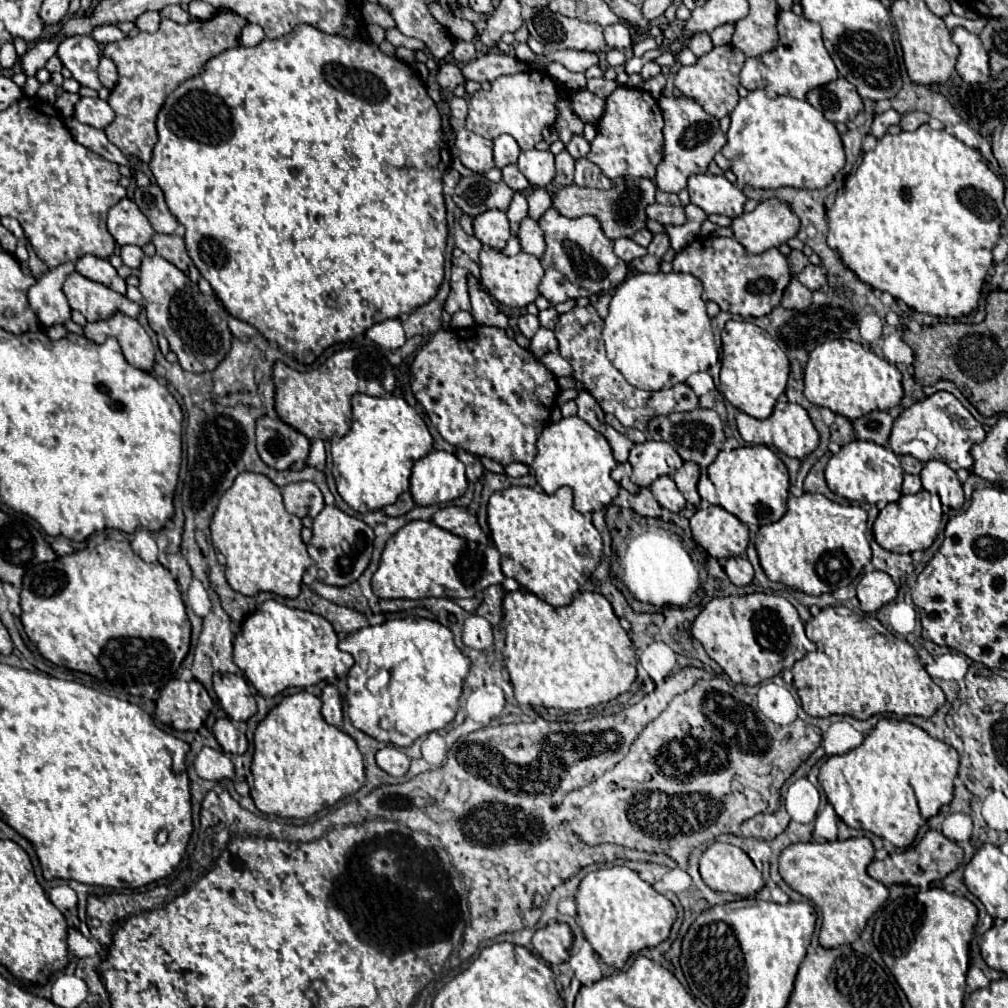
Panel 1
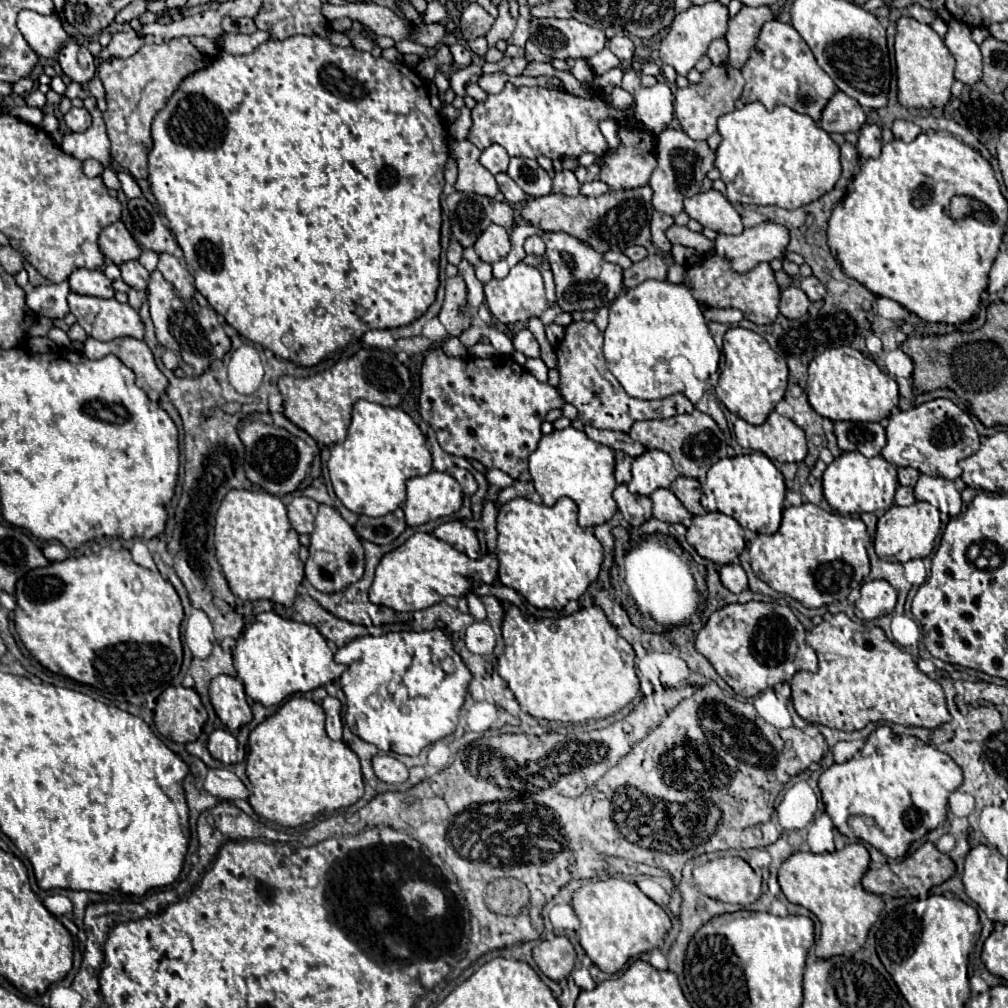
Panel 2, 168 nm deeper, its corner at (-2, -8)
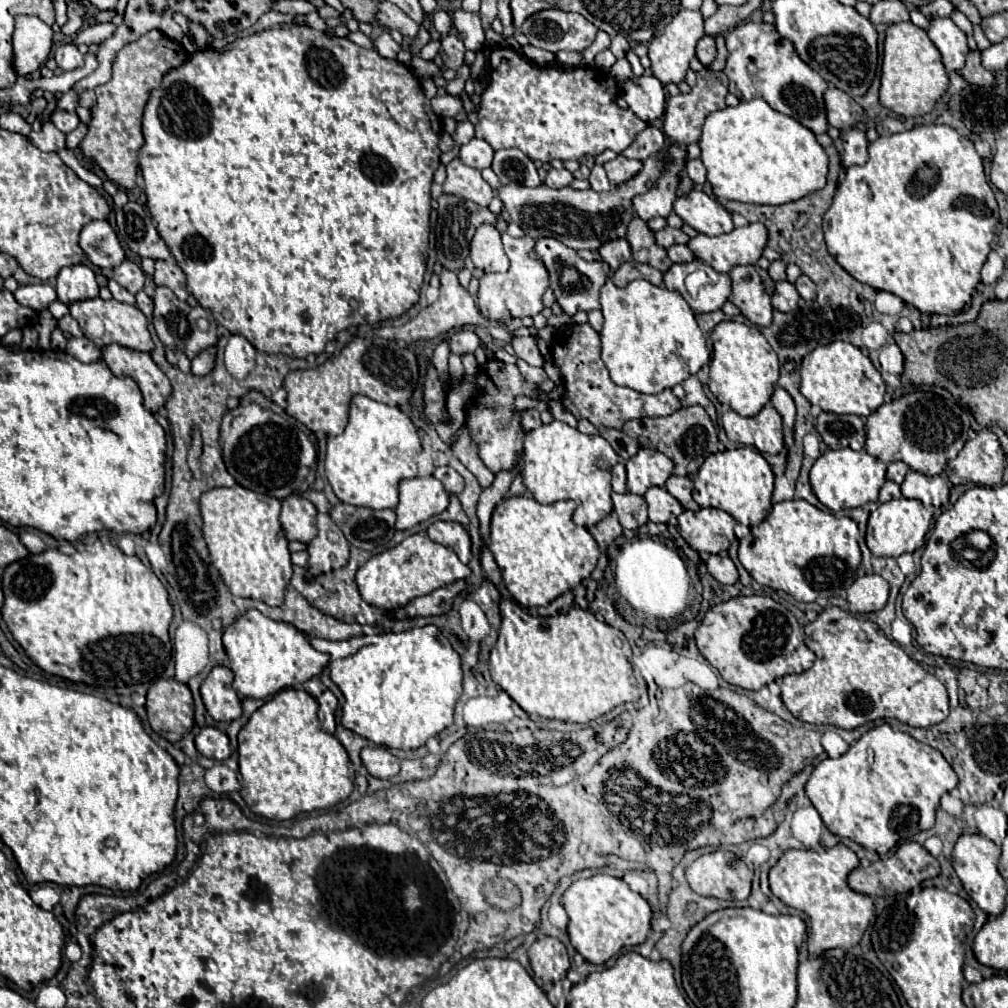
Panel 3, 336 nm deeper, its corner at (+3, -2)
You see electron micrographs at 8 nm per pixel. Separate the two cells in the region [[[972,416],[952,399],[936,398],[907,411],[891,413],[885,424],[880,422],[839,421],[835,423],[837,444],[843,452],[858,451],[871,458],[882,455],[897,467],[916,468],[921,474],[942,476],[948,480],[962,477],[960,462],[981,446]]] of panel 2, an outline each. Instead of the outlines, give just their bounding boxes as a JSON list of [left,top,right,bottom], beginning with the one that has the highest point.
[[881,398,982,481],[833,421,887,458]]

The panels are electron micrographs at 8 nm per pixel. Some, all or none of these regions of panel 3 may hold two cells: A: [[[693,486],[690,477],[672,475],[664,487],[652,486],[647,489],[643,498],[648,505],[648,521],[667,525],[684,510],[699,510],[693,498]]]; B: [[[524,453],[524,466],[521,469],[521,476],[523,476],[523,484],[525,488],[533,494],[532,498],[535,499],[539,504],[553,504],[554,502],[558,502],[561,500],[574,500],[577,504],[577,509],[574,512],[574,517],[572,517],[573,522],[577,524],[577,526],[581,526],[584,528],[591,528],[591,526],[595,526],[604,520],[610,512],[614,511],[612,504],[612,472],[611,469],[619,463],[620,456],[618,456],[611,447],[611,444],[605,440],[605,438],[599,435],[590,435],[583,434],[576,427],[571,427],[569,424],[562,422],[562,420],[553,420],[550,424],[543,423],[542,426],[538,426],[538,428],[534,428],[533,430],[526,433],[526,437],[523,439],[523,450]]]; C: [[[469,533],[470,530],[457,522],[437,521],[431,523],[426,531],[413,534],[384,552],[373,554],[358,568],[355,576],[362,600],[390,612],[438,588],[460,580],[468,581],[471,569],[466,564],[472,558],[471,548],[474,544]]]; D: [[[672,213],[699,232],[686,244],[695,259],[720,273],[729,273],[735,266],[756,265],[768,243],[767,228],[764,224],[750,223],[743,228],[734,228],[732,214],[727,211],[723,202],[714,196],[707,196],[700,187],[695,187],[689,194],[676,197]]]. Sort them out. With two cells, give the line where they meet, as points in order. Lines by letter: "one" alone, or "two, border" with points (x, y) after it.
A: two, border (664, 486), (674, 498), (684, 509)
B: one
C: two, border (426, 531), (434, 541), (448, 547), (465, 564)
D: two, border (734, 229), (718, 235), (699, 234)

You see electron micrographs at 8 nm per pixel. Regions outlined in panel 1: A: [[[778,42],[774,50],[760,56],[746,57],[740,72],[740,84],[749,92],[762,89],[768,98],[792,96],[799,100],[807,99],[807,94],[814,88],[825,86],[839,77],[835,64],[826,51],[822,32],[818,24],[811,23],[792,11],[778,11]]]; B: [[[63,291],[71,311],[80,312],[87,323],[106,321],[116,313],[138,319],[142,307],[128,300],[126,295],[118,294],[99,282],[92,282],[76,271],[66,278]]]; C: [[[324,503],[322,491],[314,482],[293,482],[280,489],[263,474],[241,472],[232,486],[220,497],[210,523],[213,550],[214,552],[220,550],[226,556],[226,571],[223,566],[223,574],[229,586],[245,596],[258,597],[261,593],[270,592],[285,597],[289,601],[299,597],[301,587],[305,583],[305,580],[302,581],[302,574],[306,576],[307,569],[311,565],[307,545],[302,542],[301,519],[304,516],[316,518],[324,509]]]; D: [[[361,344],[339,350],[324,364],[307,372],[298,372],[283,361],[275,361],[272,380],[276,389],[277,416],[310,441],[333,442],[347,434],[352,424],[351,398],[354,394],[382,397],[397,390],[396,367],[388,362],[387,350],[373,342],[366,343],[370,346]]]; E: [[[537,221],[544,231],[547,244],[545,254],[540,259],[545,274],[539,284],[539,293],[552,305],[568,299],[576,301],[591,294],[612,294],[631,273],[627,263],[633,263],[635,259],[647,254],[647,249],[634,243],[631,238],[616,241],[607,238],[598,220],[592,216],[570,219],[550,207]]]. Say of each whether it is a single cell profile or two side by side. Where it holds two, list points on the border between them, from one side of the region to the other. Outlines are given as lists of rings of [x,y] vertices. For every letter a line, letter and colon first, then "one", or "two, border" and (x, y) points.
A: one
B: one
C: two, border (281, 489), (285, 509), (301, 518)
D: one
E: two, border (613, 241), (613, 253), (627, 262)

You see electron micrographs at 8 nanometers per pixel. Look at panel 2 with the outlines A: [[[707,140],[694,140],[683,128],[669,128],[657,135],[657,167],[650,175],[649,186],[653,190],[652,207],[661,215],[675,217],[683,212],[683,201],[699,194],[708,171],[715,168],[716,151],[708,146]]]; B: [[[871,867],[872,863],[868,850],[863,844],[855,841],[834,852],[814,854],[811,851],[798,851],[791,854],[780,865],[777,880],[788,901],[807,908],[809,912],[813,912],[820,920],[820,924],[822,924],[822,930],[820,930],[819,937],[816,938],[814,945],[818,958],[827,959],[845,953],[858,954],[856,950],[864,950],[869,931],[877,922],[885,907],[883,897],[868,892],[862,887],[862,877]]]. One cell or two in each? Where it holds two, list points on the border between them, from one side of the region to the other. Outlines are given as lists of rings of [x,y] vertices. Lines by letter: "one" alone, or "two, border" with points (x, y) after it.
A: one
B: one

